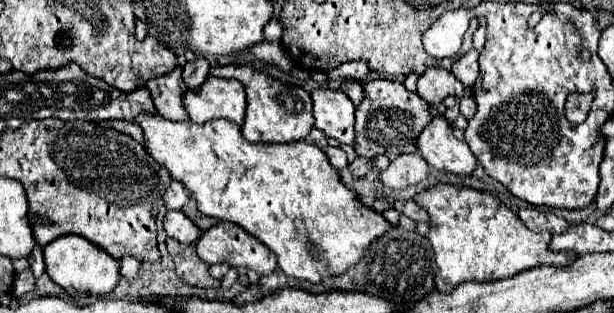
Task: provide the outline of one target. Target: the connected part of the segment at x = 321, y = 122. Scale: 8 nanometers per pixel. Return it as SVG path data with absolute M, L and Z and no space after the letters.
M319 87L311 93L315 127L343 145L355 145L355 105L343 91Z

